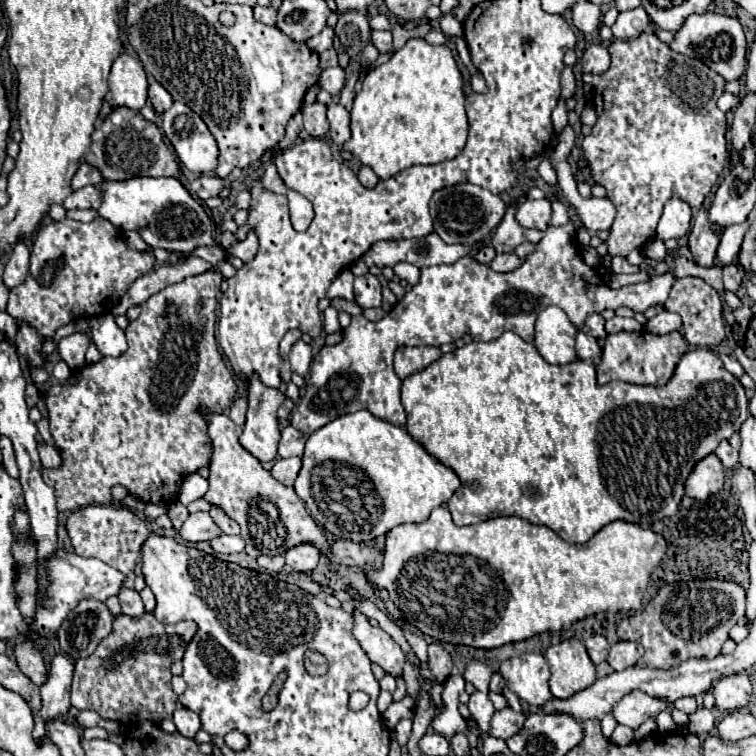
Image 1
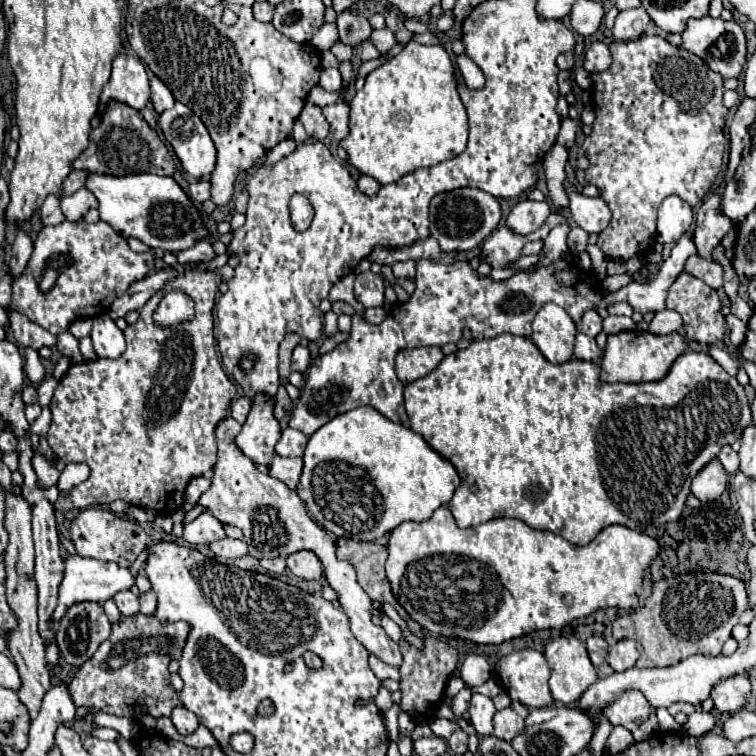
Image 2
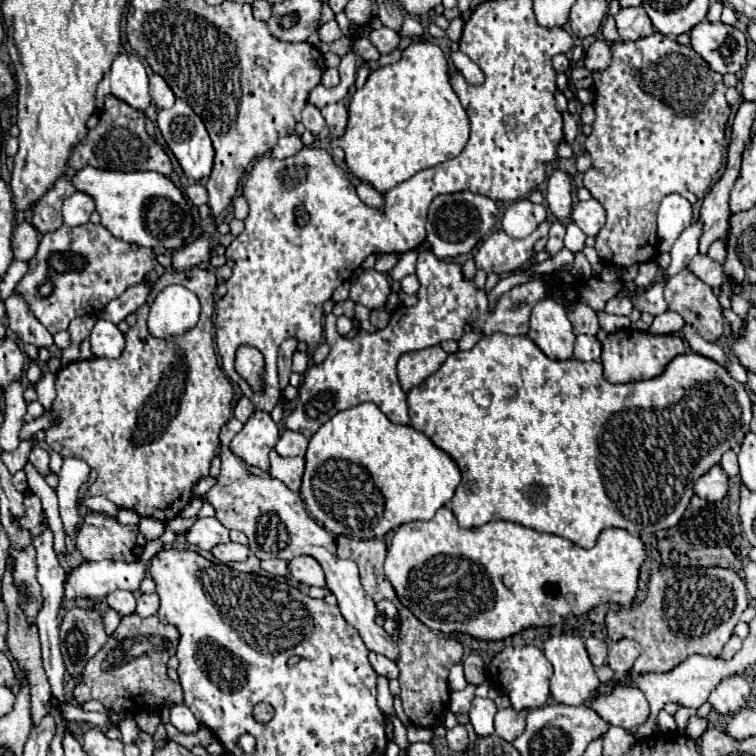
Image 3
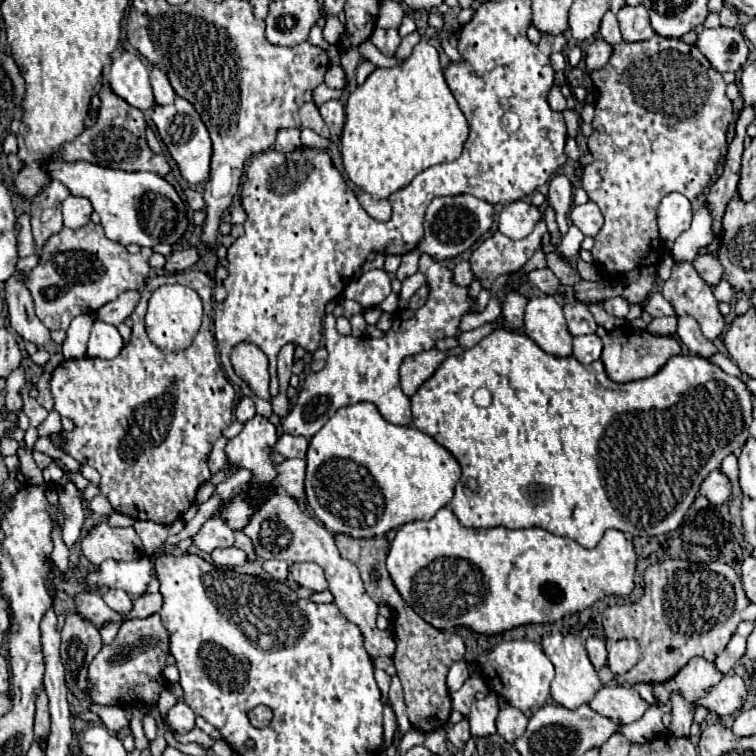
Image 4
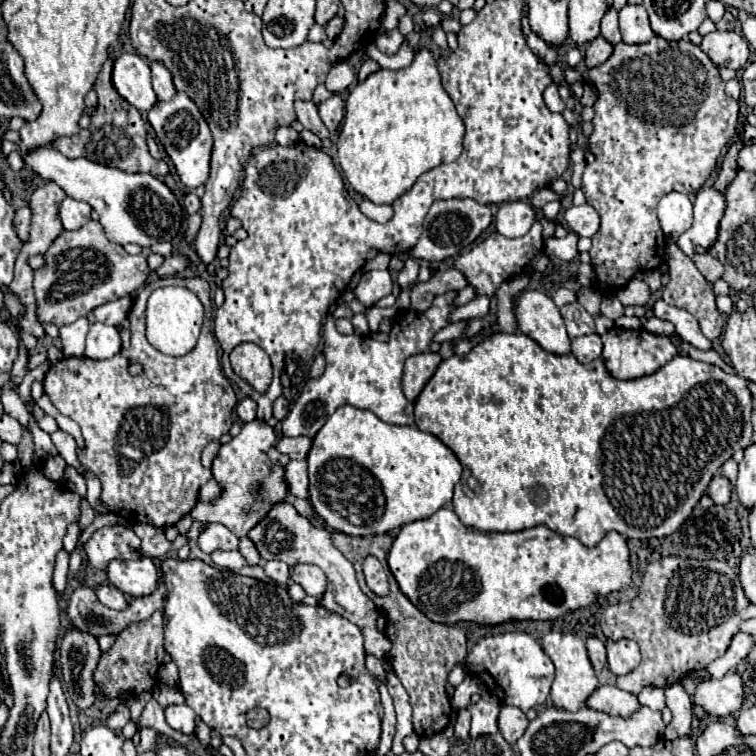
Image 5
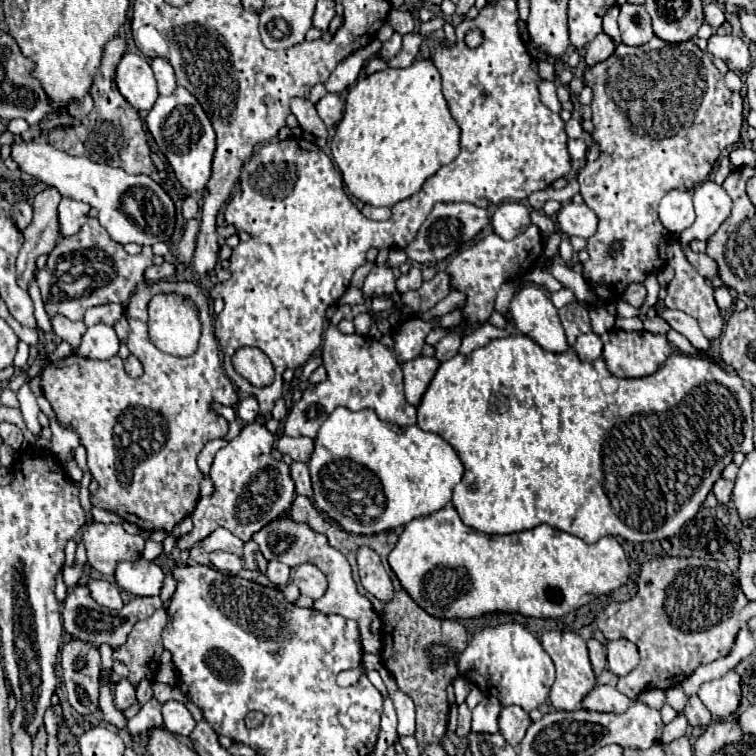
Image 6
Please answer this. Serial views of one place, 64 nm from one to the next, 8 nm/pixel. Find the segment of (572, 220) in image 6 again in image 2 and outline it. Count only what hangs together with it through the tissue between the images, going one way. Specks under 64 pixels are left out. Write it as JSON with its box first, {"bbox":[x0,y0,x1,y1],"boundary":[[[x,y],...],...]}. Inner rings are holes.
{"bbox":[564,178,612,234],"boundary":[[[566,178],[564,190],[568,194],[568,208],[574,222],[590,234],[600,234],[612,218],[608,204],[602,198],[588,198],[576,190],[576,186]]]}

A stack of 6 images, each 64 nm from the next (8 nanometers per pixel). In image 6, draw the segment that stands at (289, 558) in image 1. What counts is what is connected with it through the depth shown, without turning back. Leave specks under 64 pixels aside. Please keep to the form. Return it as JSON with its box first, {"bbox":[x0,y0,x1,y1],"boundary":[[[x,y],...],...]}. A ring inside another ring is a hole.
{"bbox":[292,564,328,600],"boundary":[[[300,564],[298,568],[294,568],[292,582],[300,588],[302,596],[308,596],[312,600],[318,600],[320,596],[324,596],[326,584],[328,584],[326,576],[314,564]]]}

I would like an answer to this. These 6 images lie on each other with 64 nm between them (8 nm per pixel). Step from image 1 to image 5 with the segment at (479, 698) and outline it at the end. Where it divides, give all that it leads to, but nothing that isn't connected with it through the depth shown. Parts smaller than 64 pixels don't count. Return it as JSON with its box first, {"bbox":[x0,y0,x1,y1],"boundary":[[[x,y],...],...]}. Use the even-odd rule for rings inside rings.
{"bbox":[470,696,500,738],"boundary":[[[482,696],[476,704],[470,706],[470,714],[472,714],[472,730],[470,736],[478,738],[484,734],[496,734],[498,732],[498,712],[500,712],[500,700],[496,700],[496,696]]]}

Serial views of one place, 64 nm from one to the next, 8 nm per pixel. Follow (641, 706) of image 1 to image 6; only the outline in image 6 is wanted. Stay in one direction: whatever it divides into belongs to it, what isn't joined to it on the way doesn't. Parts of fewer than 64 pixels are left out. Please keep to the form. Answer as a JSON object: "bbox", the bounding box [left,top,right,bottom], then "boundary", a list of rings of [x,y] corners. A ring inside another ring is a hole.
{"bbox":[582,686,632,712],"boundary":[[[596,686],[584,700],[582,700],[582,708],[586,710],[594,710],[594,712],[626,712],[632,706],[632,700],[628,696],[624,696],[622,692],[618,692],[614,686]]]}

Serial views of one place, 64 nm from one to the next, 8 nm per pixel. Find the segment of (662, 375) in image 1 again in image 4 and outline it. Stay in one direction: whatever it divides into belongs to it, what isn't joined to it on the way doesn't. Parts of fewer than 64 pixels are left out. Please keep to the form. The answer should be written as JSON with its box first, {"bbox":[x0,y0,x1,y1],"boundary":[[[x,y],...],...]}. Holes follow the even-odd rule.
{"bbox":[602,326,682,382],"boundary":[[[620,326],[608,332],[604,338],[604,350],[602,350],[602,362],[606,368],[606,374],[614,382],[632,382],[642,380],[648,376],[654,376],[672,356],[682,352],[682,344],[674,336],[652,336],[646,330],[636,330],[632,326]]]}

